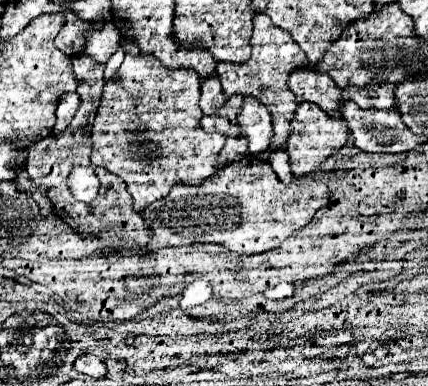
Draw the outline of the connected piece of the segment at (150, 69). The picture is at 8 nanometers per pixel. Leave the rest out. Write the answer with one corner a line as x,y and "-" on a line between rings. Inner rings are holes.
131,39
121,41
125,49
125,61
119,67
119,81
105,81
105,91
101,97
101,105
97,109
97,117
93,123
91,139
93,139
93,155
91,163
95,167
105,167
107,171
131,181
133,175
141,173
141,185
127,187
132,196
134,210
141,213
150,204
158,199
163,199
173,185
187,183
199,185
215,171
215,161
219,151
223,149
225,135
221,133
207,133
201,129
203,111
199,109
199,85
201,79
193,69
177,69
169,71
161,65
159,59
147,57
133,45
-
123,129
147,129
153,131
153,139
147,139
147,131
137,133
123,133

